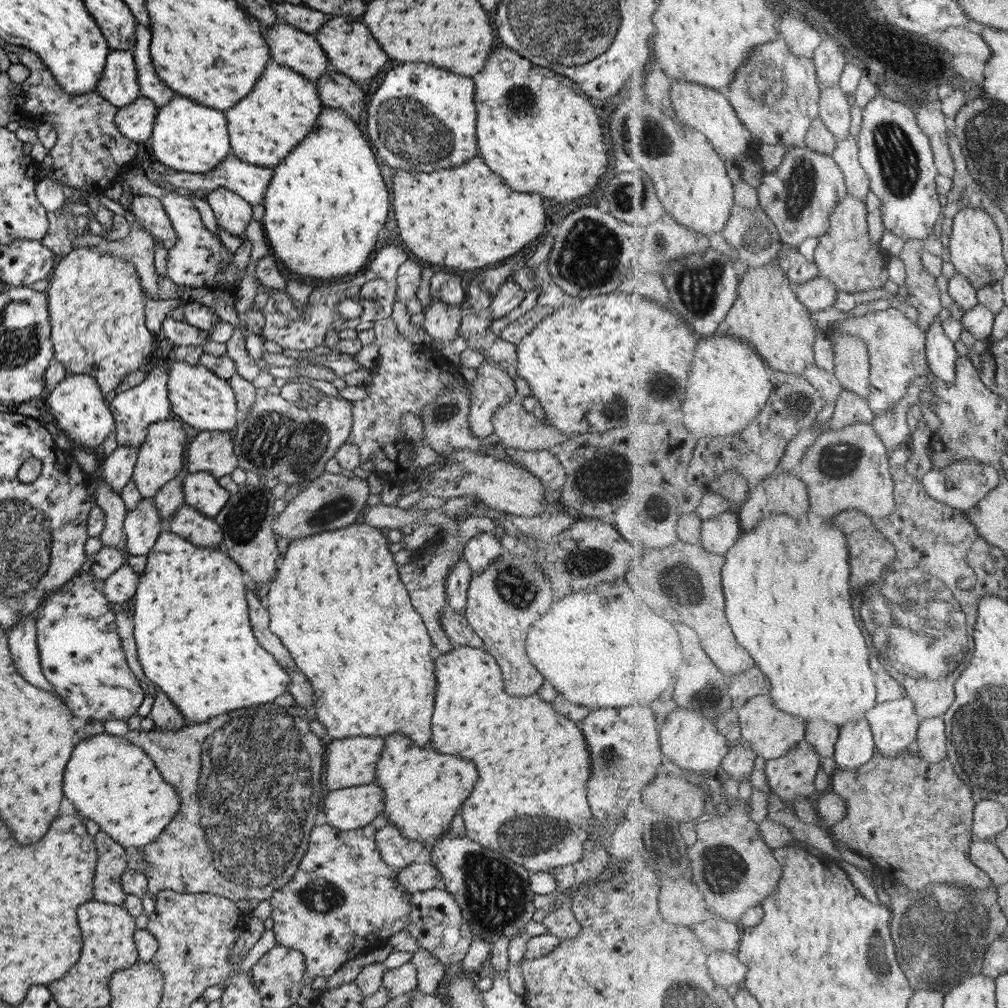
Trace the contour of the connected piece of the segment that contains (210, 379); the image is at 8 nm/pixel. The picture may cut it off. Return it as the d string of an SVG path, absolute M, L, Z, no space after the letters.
M171 361L167 374L167 398L171 413L178 420L196 428L198 431L219 431L232 433L239 423L233 390L206 366Z

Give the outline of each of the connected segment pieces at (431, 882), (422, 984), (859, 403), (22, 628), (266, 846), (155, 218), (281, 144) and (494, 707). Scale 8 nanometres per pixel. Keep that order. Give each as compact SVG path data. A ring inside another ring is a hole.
M411 863L397 872L397 884L401 890L411 894L440 887L441 876L431 863Z
M421 947L412 953L409 962L415 965L415 992L433 996L435 989L445 975L444 965Z
M845 389L837 400L833 418L829 421L827 429L833 430L859 421L870 424L876 416L870 408L868 400Z
M27 615L19 619L7 632L6 637L13 664L15 664L17 672L23 676L23 680L27 680L29 684L35 684L37 688L55 693L54 688L40 669L34 617Z
M271 701L265 704L253 705L247 708L238 708L231 712L224 712L219 716L208 718L202 723L187 722L181 728L170 731L167 729L152 728L149 731L142 729L130 730L123 735L130 743L143 749L147 756L151 758L155 768L163 780L175 784L177 794L179 794L179 810L171 819L171 822L160 832L160 836L153 842L139 848L143 861L147 863L147 891L151 898L156 901L159 890L169 890L175 893L207 893L227 900L239 902L242 900L268 900L275 890L283 887L291 877L294 876L297 866L305 850L308 847L308 839L313 826L313 818L319 812L319 802L323 796L323 784L321 784L321 764L323 754L321 753L320 738L317 738L309 730L309 718L302 717L295 713L290 706L280 707L279 704Z
M133 196L127 210L166 248L177 244L176 234L161 201L152 196Z
M267 61L253 88L223 112L232 154L243 162L273 170L311 130L322 107L313 82L286 66Z
M451 648L436 656L433 664L436 691L430 718L431 746L438 753L459 754L473 760L479 772L473 790L460 806L465 836L526 870L550 872L579 861L591 818L585 800L589 750L579 732L579 723L557 714L537 694L521 698L505 694L499 665L484 649Z

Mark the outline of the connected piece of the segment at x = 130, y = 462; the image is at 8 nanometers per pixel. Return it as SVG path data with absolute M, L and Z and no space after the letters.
M117 446L105 458L101 458L100 475L113 492L119 494L130 481L137 451L138 448L131 446Z

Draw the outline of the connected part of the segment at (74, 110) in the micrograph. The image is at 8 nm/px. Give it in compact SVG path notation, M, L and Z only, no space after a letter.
M29 49L21 50L18 62L29 70L29 75L20 83L24 92L23 110L26 116L47 122L56 132L56 141L47 151L52 158L50 175L59 183L71 188L79 188L85 192L97 194L105 191L108 186L115 182L116 177L129 167L130 162L135 158L135 152L137 152L136 143L127 140L115 126L113 115L116 106L98 95L96 91L89 91L80 95L65 92L56 83L51 71L41 62L41 59Z

